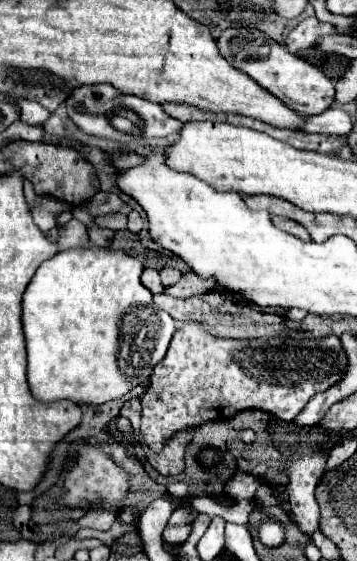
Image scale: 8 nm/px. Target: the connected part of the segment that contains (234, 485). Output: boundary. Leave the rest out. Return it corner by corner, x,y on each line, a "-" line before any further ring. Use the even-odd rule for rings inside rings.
247,474
245,479
231,479
225,485
225,493
231,493
235,499
253,498
259,486
263,484
263,480
257,479
254,475

